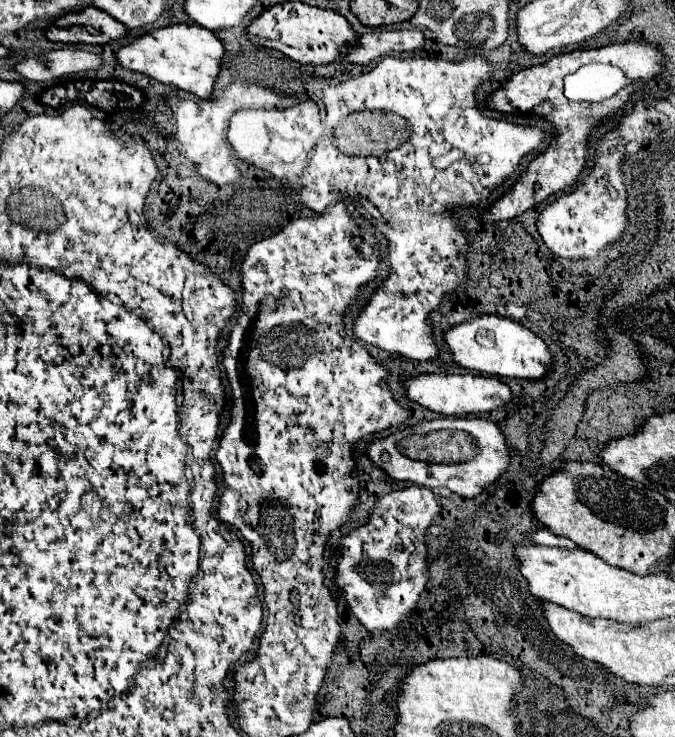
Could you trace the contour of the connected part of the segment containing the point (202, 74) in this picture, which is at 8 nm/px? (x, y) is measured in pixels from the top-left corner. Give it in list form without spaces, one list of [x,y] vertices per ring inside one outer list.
[[[190,22],[146,32],[116,52],[116,60],[122,68],[132,72],[142,72],[162,84],[178,86],[200,98],[212,96],[212,86],[220,72],[222,56],[224,56],[224,46],[214,36],[214,32]]]

